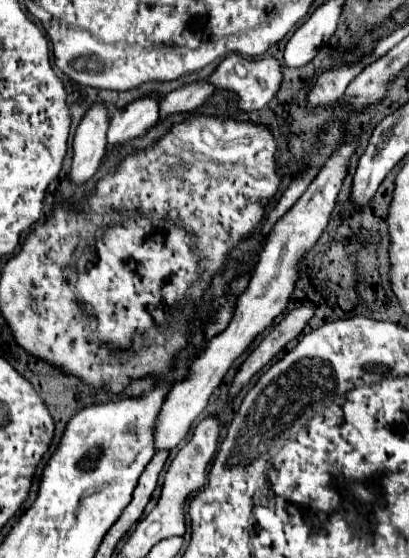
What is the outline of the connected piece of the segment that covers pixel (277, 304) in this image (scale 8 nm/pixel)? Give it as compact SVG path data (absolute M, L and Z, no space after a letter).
M354 143L344 145L314 177L314 181L308 185L304 195L294 203L292 209L288 209L272 227L266 247L260 253L260 263L252 273L252 279L248 283L248 289L238 297L234 317L230 325L216 337L210 339L206 351L192 363L190 375L186 381L172 385L170 393L166 395L162 409L154 423L154 447L156 451L162 449L174 449L182 439L186 439L188 429L192 421L202 413L202 409L208 403L208 397L212 391L220 385L222 377L230 369L230 365L248 349L248 345L274 321L276 315L284 313L286 303L292 295L294 281L298 275L298 261L300 257L318 241L324 227L328 225L330 213L334 209L338 191L342 187L342 181L346 177L348 159L354 151Z

